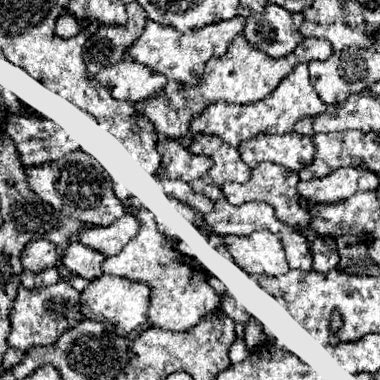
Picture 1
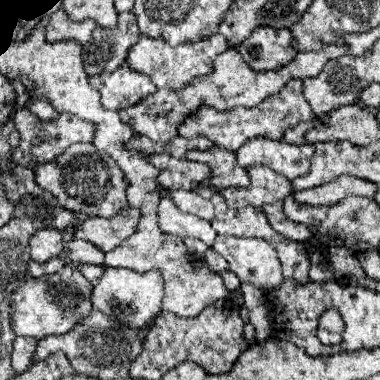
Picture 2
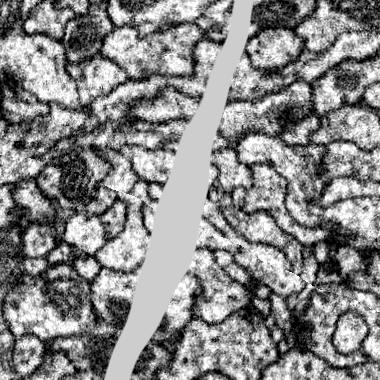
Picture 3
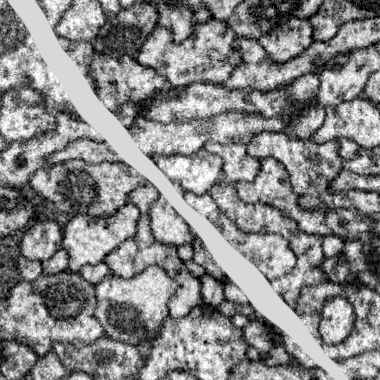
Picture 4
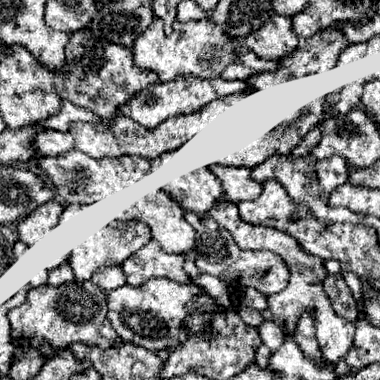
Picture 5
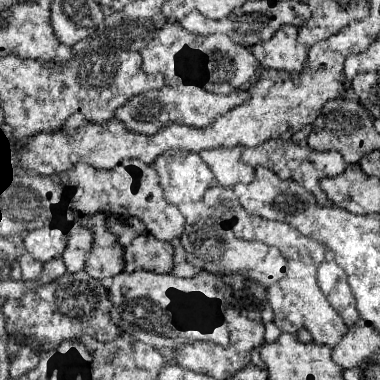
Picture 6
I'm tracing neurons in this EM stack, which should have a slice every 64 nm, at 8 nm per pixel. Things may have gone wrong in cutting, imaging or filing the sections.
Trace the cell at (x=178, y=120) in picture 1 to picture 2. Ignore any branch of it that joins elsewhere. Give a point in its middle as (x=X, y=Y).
(x=233, y=84)

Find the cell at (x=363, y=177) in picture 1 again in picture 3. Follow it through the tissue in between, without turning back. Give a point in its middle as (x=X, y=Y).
(x=344, y=187)

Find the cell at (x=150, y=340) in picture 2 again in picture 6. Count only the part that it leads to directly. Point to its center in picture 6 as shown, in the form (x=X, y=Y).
(x=220, y=363)

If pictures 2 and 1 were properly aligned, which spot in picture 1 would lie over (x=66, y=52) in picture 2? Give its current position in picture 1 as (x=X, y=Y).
(x=73, y=44)

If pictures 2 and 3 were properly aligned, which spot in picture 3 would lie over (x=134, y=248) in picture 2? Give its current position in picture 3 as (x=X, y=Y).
(x=124, y=245)

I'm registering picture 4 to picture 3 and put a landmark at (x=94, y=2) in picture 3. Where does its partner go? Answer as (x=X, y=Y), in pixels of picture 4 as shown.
(x=126, y=7)

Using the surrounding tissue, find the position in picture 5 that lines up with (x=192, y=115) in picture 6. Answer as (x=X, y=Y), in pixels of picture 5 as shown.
(x=187, y=105)

